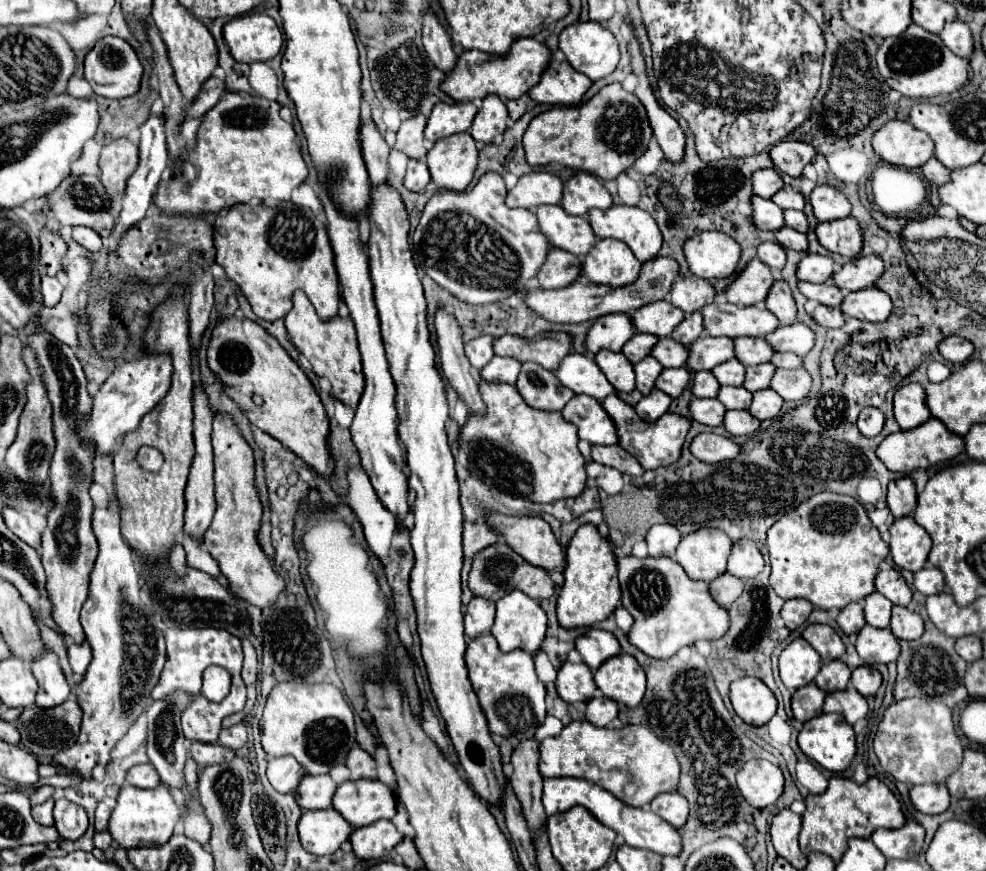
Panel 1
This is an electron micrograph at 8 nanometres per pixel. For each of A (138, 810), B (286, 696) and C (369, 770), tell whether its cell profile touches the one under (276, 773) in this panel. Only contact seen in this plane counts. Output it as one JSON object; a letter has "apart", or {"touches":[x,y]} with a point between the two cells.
{"A":"apart","B":{"touches":[293,757]},"C":"apart"}

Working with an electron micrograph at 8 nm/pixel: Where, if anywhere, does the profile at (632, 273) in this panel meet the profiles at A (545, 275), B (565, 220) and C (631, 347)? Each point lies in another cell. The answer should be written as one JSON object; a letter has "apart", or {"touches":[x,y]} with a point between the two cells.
{"A":{"touches":[580,269]},"B":{"touches":[592,249]},"C":"apart"}

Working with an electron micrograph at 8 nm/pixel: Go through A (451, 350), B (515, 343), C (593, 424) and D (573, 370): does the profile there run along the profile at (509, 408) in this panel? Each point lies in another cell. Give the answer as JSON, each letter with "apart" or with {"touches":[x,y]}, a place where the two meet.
{"A":{"touches":[481,399]},"B":"apart","C":{"touches":[570,423]},"D":"apart"}

